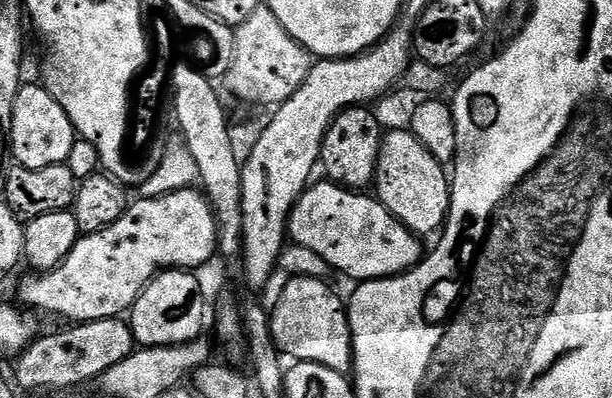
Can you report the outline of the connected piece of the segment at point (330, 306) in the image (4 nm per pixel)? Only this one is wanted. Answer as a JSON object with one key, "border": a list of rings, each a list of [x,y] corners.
{"border":[[[293,276],[288,284],[279,292],[279,301],[275,309],[270,309],[271,337],[284,357],[292,356],[295,362],[313,362],[321,366],[329,366],[329,370],[347,374],[352,371],[355,355],[351,345],[351,327],[347,317],[347,304],[330,288],[326,279],[318,276]]]}

